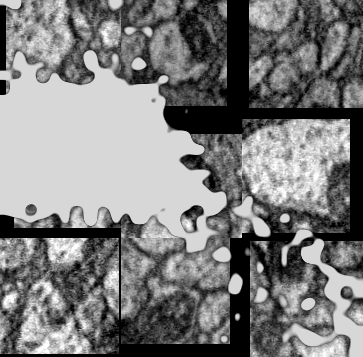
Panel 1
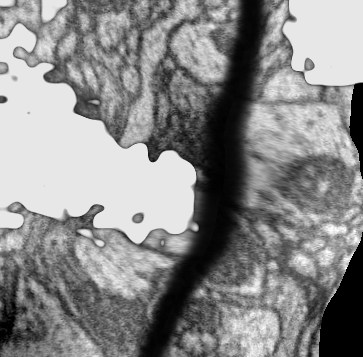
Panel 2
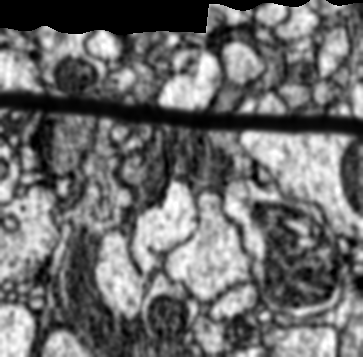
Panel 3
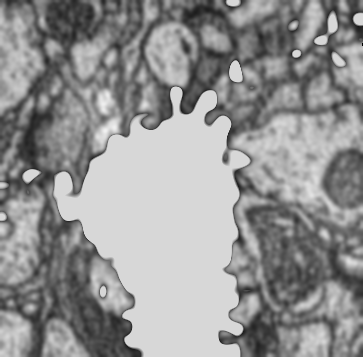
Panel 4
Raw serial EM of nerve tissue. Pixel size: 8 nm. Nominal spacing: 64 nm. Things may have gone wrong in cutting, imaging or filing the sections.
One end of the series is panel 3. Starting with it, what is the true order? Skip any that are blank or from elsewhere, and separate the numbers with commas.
3, 4, 2, 1

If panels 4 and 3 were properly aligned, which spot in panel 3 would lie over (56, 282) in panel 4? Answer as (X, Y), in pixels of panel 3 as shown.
(60, 282)

